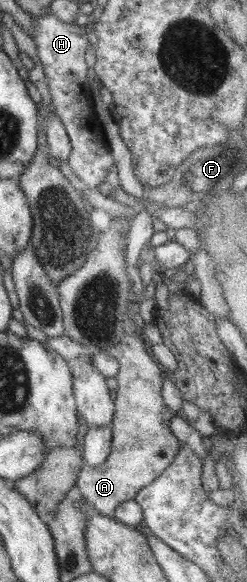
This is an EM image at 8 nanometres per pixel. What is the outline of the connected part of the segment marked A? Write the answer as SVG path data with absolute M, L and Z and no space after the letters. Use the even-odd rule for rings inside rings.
M135 301L130 303L130 313L125 321L126 333L119 343L106 350L111 357L114 357L119 364L115 393L113 417L110 423L112 430L109 455L103 463L99 463L97 467L84 466L78 474L74 489L80 493L85 499L85 503L89 503L93 510L97 510L103 517L113 517L115 507L121 501L134 500L135 495L152 483L164 471L173 457L177 455L176 451L179 447L179 440L172 434L169 429L169 420L175 415L163 403L160 391L162 388L163 378L161 373L165 371L161 365L151 356L151 352L147 352L145 348L145 337L141 334L141 322L135 312Z

